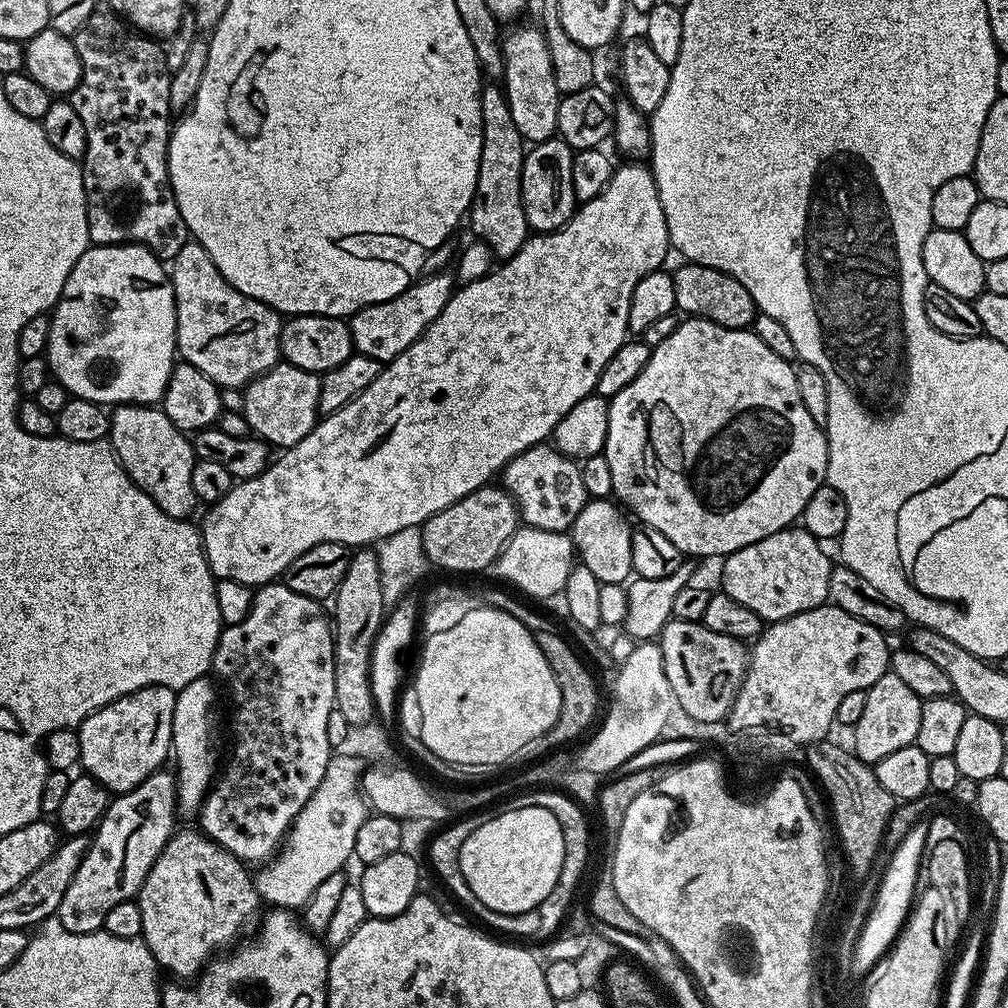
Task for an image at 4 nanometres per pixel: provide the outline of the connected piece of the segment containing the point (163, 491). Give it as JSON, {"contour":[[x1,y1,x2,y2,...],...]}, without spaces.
{"contour":[[118,404,111,409,112,431,110,433,110,443,113,452,120,459,120,465,126,470,126,474,132,479,139,488,143,490,158,506,158,510,162,510,166,514,170,514,170,518,178,518,179,520,188,520,191,512,198,508,198,501,194,494,194,485,190,483,190,478,194,474,194,466,196,465,196,451,192,449,192,441,185,433,178,430,178,426,174,426,174,422,170,422,170,418,166,418,166,414,159,407,149,406,146,404]]}

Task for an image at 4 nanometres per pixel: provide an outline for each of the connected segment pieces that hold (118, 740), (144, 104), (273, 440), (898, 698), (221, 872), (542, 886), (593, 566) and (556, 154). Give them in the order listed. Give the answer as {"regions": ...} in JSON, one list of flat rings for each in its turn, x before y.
{"regions":[[[146,686,142,690,134,690,105,708,99,708,78,725,81,740,81,756,79,767,87,775,92,776,109,793,128,792,165,767,164,759,169,759,172,750,172,727,174,726,174,702,176,692,166,686]],[[106,2,97,3,74,39,82,62,82,78,74,86,70,99,74,110,78,110,78,118,82,118,82,126,86,126,88,149,82,167,90,241,93,245,144,244,155,256,171,262,178,250,190,243,190,237,168,182,168,138,174,113,170,106,172,73,168,71,165,49,161,45,159,48,153,37,125,22]],[[287,362,276,364,257,380,251,380,243,393,243,413,249,429,276,450,293,448,298,442,302,442,302,438,306,438,306,434,314,430,321,415,320,376]],[[891,670,885,672,878,682,866,691,866,710,862,710,862,718,854,726,856,732,852,736,851,747,857,758,869,766,876,765,886,754,894,754,894,750,902,750,902,746,916,743,918,738,918,722,922,722,922,701,902,678,898,678]],[[199,830,177,831,169,838,154,866,150,866,150,874,146,874,146,882,142,882,138,897,142,910,140,936,167,975,169,972,172,978,180,982,188,982,199,976,213,957,231,949,241,939,240,931,256,915,256,919,261,915,262,901,256,892,253,873,247,870,245,861,209,840]],[[540,808,511,812,509,816,500,816,500,820,492,820,488,828,479,828,476,836,471,836,468,844,462,845,462,874,467,874,470,890,474,890,474,898,478,898,482,906,508,915,534,912,544,899,545,903,555,893,564,857,562,828,556,828,556,822,548,812,540,812]],[[589,499,571,526,570,535,579,561,596,576,601,585,625,583,633,573,633,554,630,553,632,526,625,517,627,515,615,501]],[[559,138,543,140,540,144,531,145,525,151,522,162,522,210,526,210,526,222,533,233,543,234,558,230,571,218,578,207,578,201,574,194,574,182,570,179,570,166,572,165,572,153,574,149]]]}

